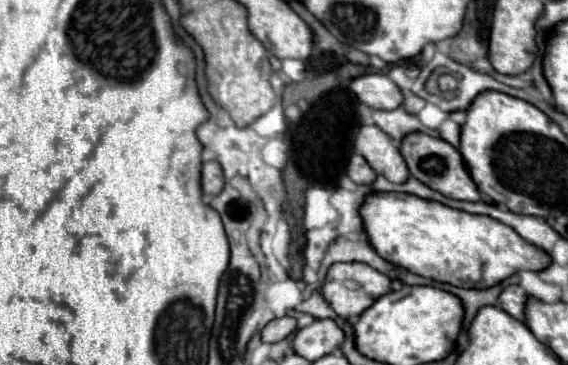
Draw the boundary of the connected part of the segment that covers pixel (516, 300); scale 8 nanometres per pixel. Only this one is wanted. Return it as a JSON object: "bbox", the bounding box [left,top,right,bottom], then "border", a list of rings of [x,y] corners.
{"bbox":[498,284,530,322],"border":[[[512,284],[512,286],[508,286],[508,288],[500,294],[500,298],[498,298],[500,304],[498,304],[498,306],[500,306],[504,312],[508,312],[510,316],[514,316],[516,320],[524,322],[524,308],[526,308],[528,298],[530,298],[528,292],[524,292],[520,286]]]}

